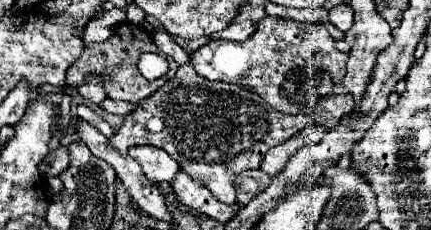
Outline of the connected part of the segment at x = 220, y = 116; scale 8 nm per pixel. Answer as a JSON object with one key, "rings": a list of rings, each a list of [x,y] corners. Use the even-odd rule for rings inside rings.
{"rings":[[[188,63],[178,67],[176,75],[166,81],[162,89],[140,101],[138,107],[126,115],[120,131],[112,135],[112,145],[118,153],[128,153],[132,145],[152,143],[164,149],[192,179],[210,187],[218,201],[232,205],[236,201],[236,175],[246,169],[258,169],[268,149],[284,143],[312,123],[312,117],[302,113],[286,115],[274,111],[266,101],[244,87],[208,81]],[[148,119],[162,119],[162,129],[150,131],[146,127]]]}

